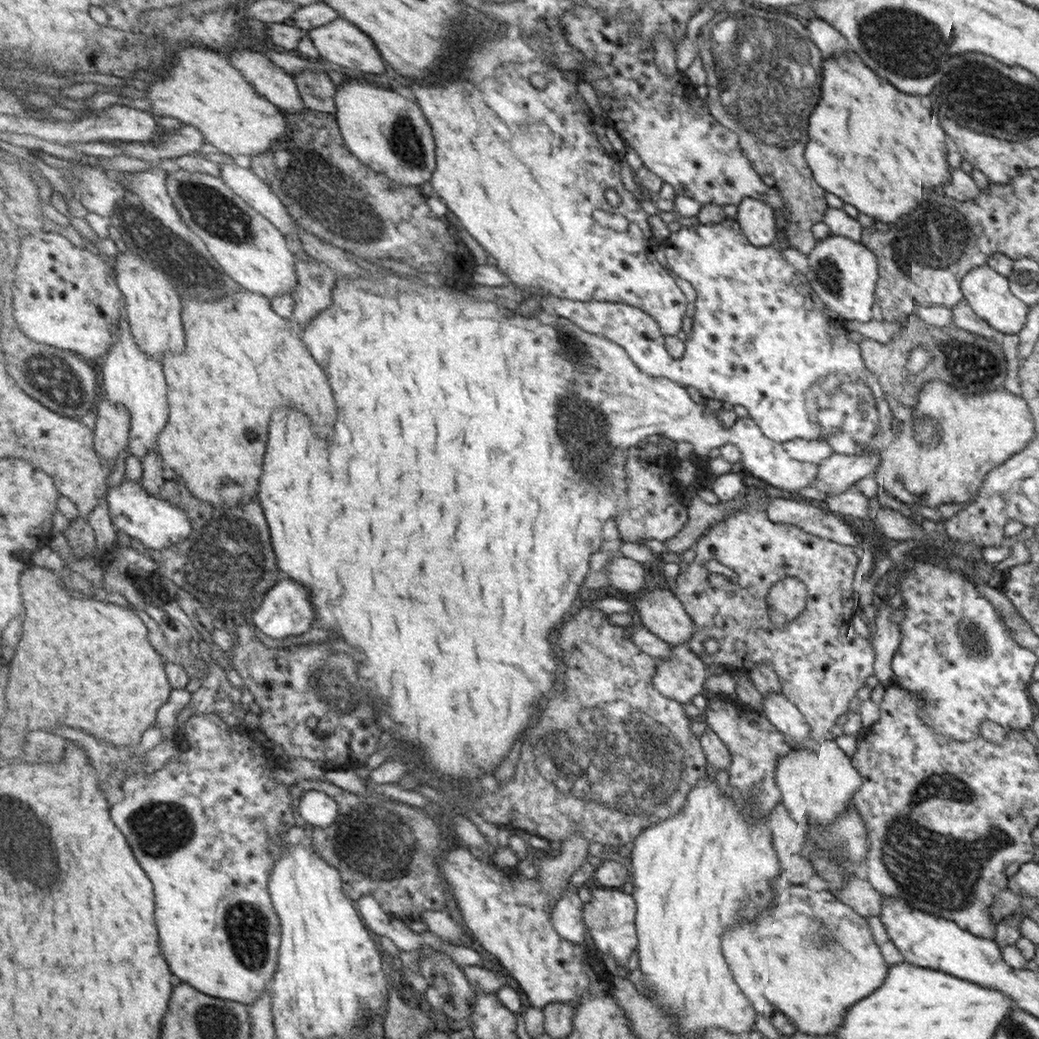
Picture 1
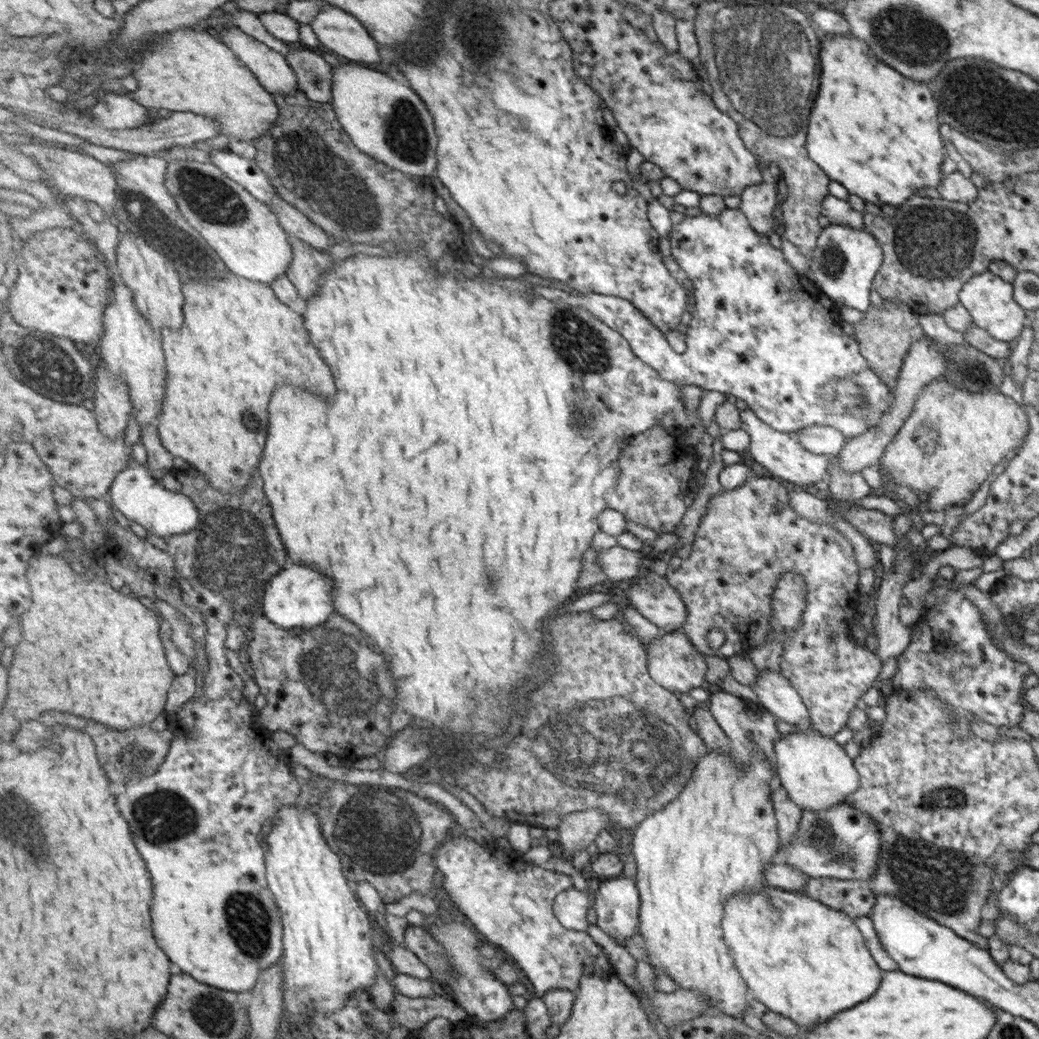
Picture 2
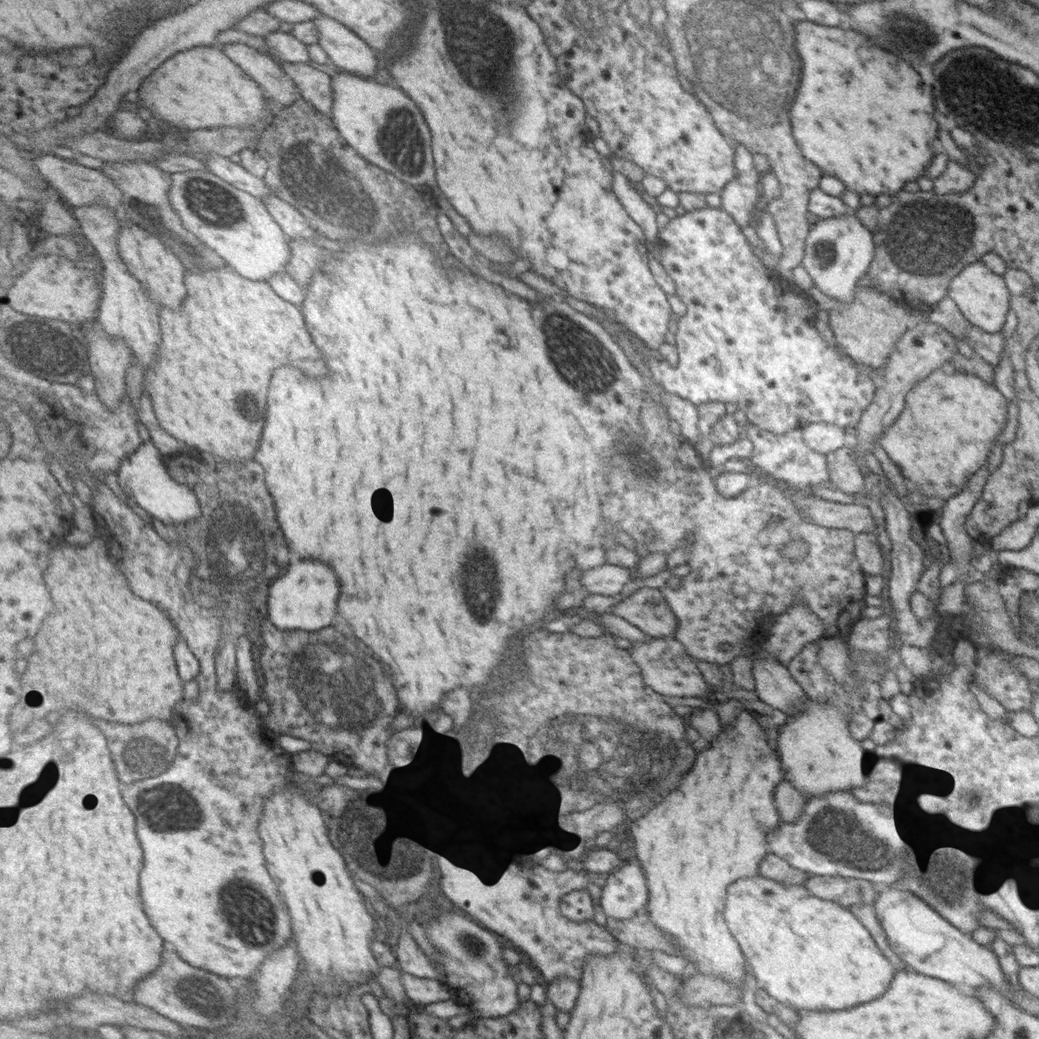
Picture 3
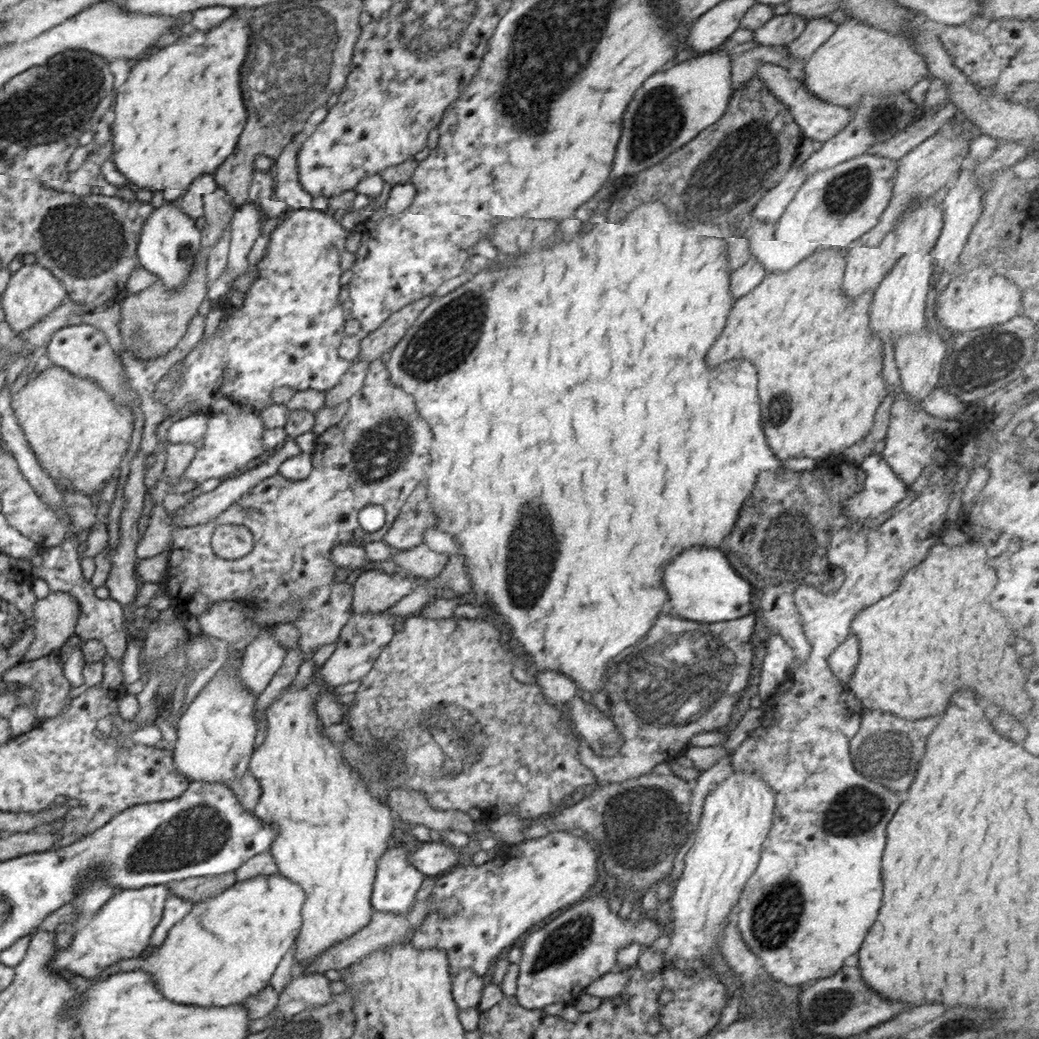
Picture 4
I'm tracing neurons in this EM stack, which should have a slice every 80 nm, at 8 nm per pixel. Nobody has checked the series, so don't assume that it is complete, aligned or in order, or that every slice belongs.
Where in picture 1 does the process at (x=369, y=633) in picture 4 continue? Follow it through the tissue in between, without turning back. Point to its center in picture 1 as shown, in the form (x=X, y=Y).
(x=681, y=676)

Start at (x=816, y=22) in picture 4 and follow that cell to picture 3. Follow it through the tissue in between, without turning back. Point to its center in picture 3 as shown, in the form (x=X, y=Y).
(x=265, y=71)

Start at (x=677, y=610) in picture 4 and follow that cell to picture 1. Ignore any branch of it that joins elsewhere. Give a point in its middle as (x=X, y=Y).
(x=287, y=611)

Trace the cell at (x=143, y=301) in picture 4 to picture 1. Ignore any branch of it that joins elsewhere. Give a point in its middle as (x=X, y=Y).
(x=960, y=359)

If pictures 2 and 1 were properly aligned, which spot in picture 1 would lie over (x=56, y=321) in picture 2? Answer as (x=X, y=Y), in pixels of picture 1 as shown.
(x=54, y=329)

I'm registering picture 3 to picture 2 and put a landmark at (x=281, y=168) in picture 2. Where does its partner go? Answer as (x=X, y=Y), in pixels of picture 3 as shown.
(x=288, y=181)

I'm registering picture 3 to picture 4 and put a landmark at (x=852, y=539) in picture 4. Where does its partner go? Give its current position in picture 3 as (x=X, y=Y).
(x=180, y=537)

